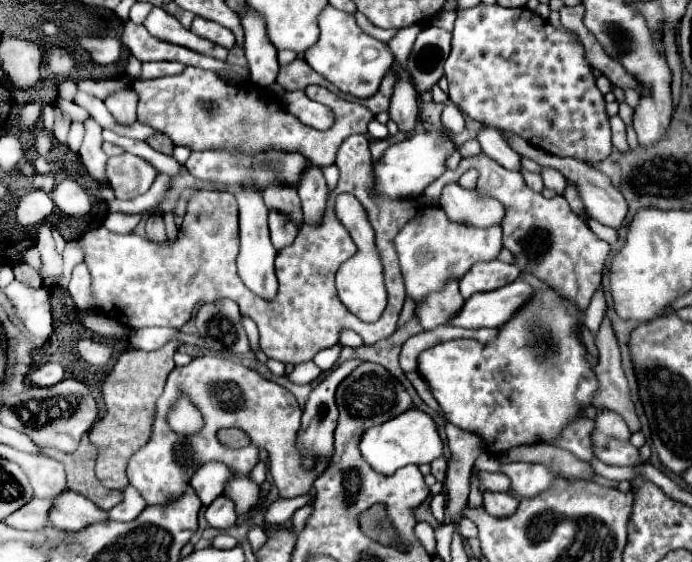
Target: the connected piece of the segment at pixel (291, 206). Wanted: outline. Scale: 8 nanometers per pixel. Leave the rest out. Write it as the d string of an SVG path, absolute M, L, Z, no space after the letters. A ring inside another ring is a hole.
M268 184L264 188L264 202L268 208L276 208L280 212L288 212L296 224L302 224L302 214L300 214L300 198L298 198L298 188L294 184Z

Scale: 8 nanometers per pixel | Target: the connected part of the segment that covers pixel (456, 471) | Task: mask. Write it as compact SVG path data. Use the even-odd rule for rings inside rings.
M446 424L446 436L452 452L452 458L448 462L448 472L446 472L446 486L450 494L448 512L452 514L452 518L458 518L454 514L460 514L460 506L468 502L470 470L474 466L474 460L484 452L486 446L480 434L462 430L454 424Z

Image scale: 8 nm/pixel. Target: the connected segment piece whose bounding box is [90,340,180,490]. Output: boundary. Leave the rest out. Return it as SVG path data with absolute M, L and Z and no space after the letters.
M170 340L162 348L146 352L130 348L122 352L114 364L114 368L102 380L102 398L106 406L106 416L96 422L90 430L90 442L98 448L98 464L96 476L104 486L122 490L128 484L126 466L132 454L136 454L152 434L152 420L156 414L156 400L164 390L168 374L174 370L174 352L180 342Z

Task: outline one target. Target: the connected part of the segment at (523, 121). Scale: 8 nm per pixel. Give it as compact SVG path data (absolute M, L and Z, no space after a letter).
M478 4L456 12L452 32L452 52L444 64L450 84L450 100L470 118L518 134L530 144L556 156L568 156L600 164L612 154L612 132L606 102L596 86L592 66L584 56L584 46L574 34L554 28L528 8L504 8L500 4Z

